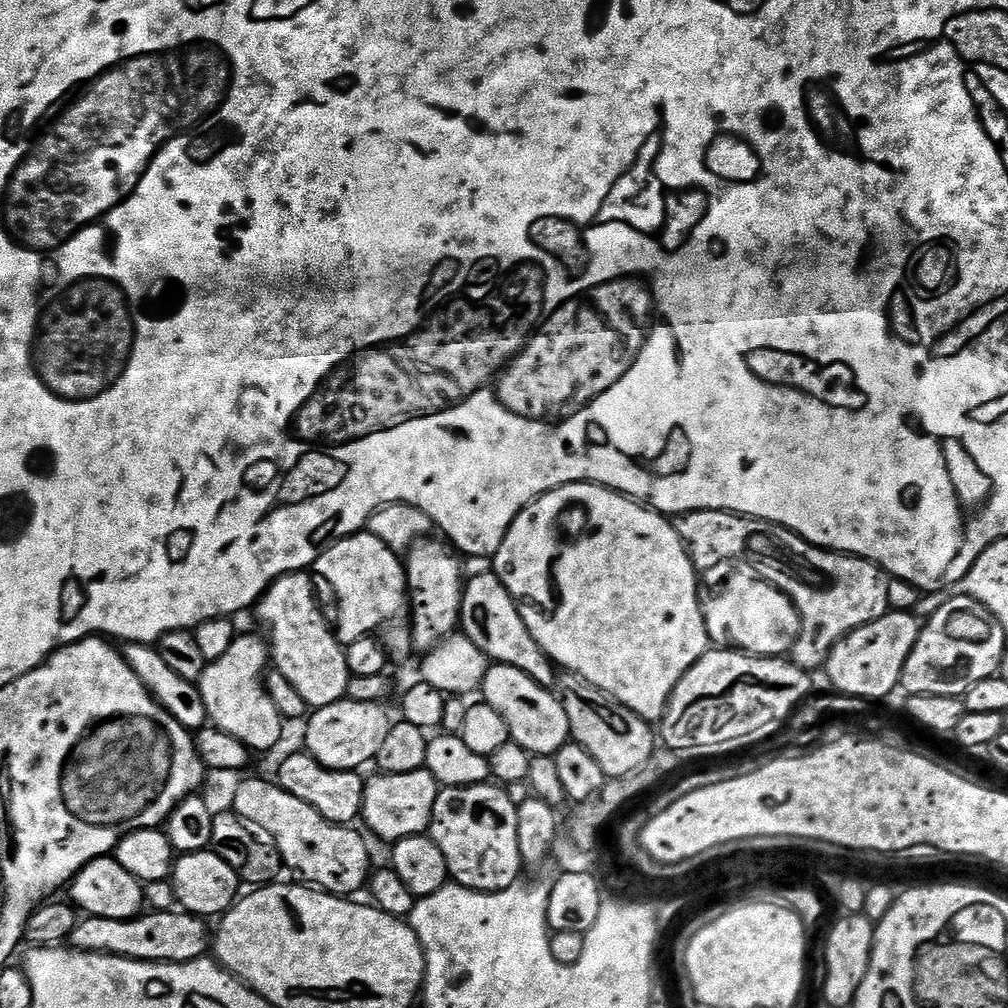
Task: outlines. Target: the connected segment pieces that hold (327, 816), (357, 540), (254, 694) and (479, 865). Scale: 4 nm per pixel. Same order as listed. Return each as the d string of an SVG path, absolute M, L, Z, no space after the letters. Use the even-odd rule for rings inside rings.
M299 751L281 762L280 769L274 775L275 783L286 790L286 794L294 794L294 798L306 802L306 806L314 806L314 810L318 810L318 814L322 814L322 818L331 824L351 825L352 819L355 816L357 819L364 807L365 777L360 777L359 771L330 770L308 755L307 751Z
M362 530L335 541L321 551L312 568L315 575L333 589L336 614L334 631L340 644L357 644L376 633L374 631L384 628L386 630L382 635L382 643L389 661L395 665L409 660L412 652L414 653L410 593L407 569L397 553L390 551L381 539Z
M237 635L234 646L222 658L205 663L198 681L211 727L232 735L253 753L268 752L280 740L286 721L268 696L262 677L270 664L265 641L256 636ZM265 667L265 668L264 668ZM261 675L261 676L260 676Z
M485 782L461 788L441 787L438 798L434 802L432 841L442 850L442 858L446 858L448 875L455 883L475 892L501 892L512 887L521 879L522 861L518 850L518 810L517 801L507 796L505 789L495 782Z

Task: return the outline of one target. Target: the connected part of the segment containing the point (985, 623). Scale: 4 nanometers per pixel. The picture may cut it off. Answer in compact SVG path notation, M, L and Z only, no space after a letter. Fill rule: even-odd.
M953 595L921 627L918 642L914 642L914 650L910 650L910 658L906 658L906 666L900 675L903 691L906 690L908 696L964 697L970 686L999 673L1000 663L1006 655L1004 640L1006 633L1002 630L1002 626L981 611L977 600L971 600L968 596Z

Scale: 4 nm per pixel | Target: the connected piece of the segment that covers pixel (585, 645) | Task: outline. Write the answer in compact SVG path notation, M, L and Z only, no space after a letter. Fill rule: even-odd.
M601 484L555 488L549 493L548 502L552 506L566 506L556 522L560 542L570 538L572 530L584 524L584 512L580 512L578 508L580 502L602 502L602 506L610 502L610 518L614 520L614 548L610 548L610 568L602 576L602 590L538 590L536 580L528 580L522 556L518 552L518 542L522 540L522 534L528 534L528 512L525 508L520 511L518 518L514 518L510 530L506 530L506 538L502 538L502 546L498 546L496 555L491 557L492 571L502 582L502 586L506 586L510 598L514 598L519 619L526 626L526 630L530 630L530 638L538 642L540 649L548 655L548 659L557 669L565 668L565 673L590 682L592 687L599 692L605 692L643 720L659 722L686 670L690 670L690 666L694 666L698 658L710 651L702 596L700 600L700 592L696 589L698 569L692 564L688 551L684 549L675 523L669 517L631 500L629 496L603 488Z

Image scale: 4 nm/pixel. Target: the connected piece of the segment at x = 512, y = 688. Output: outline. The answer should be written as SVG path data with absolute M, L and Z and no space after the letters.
M492 664L484 675L483 692L483 703L502 714L511 743L522 746L533 756L550 757L555 756L563 744L569 743L568 719L561 697L555 691L538 686L530 674L514 670L514 666Z

